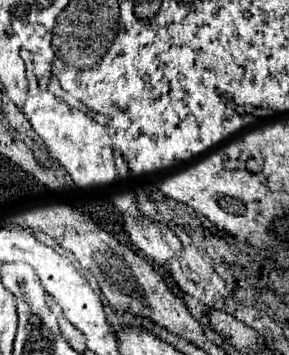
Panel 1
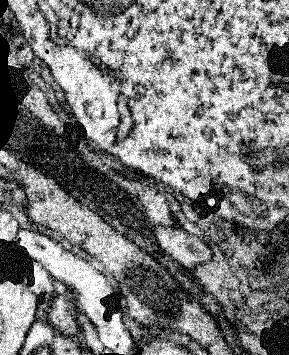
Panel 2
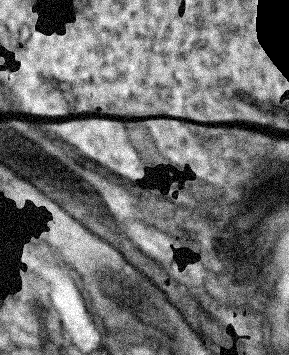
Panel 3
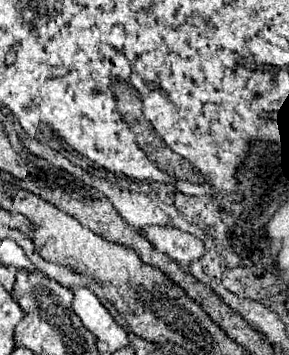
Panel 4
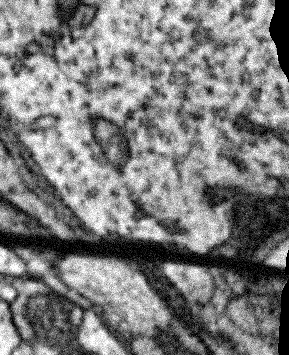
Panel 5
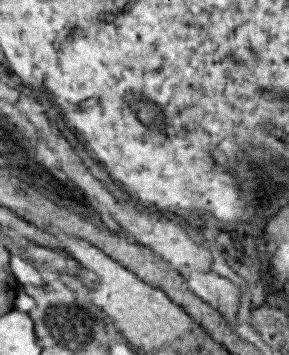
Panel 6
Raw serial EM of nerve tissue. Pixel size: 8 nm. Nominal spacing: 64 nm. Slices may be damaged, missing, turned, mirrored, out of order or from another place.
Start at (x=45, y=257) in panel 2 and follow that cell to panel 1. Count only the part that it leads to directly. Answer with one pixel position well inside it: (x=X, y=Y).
(x=79, y=302)

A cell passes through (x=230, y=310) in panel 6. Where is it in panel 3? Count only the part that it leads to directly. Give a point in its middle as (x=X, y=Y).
(x=160, y=246)

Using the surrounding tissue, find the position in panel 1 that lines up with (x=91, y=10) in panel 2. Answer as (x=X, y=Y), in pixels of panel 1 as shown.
(x=70, y=54)

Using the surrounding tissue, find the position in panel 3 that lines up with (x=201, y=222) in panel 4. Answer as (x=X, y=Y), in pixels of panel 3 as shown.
(x=188, y=227)

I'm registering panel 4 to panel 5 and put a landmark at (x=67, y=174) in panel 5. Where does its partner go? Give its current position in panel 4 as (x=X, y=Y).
(x=78, y=120)

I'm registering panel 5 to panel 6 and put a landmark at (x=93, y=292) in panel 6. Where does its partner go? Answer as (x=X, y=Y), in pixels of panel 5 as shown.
(x=74, y=275)

